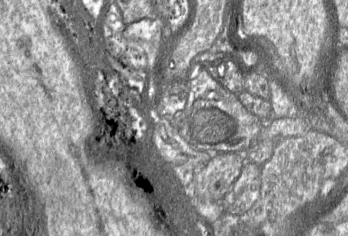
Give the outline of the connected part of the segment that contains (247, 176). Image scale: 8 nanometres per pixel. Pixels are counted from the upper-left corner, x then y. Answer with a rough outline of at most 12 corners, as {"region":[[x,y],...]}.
{"region":[[246,162],[222,199],[241,216],[258,200],[261,167]]}

